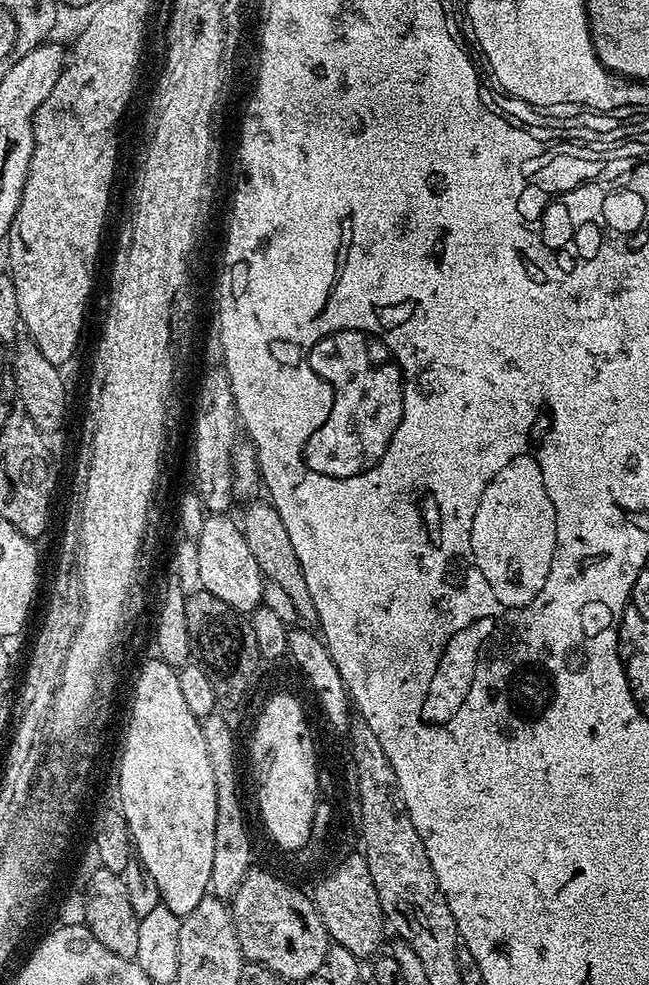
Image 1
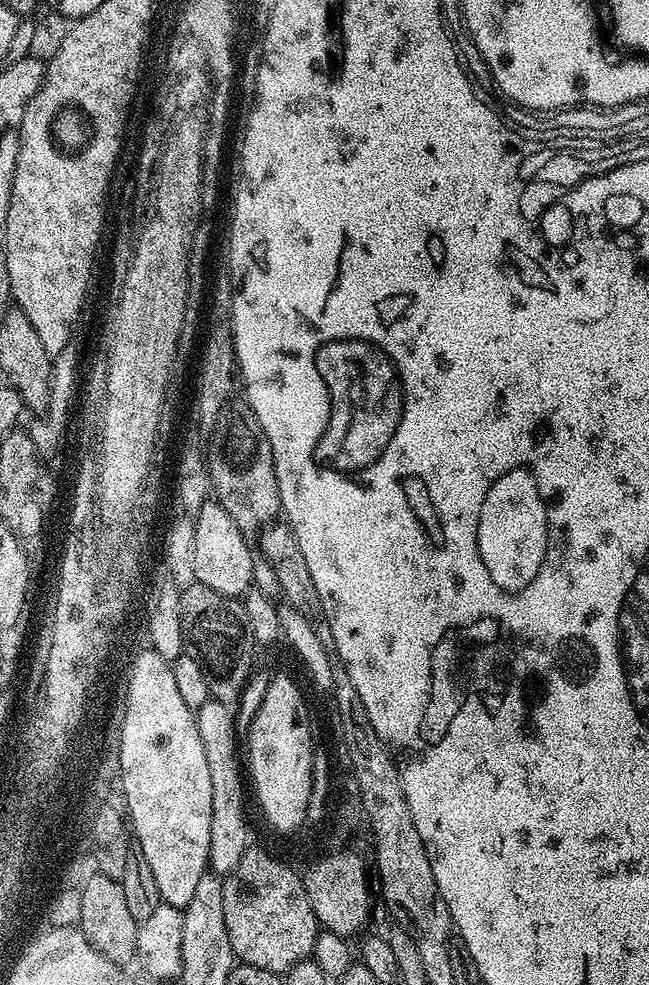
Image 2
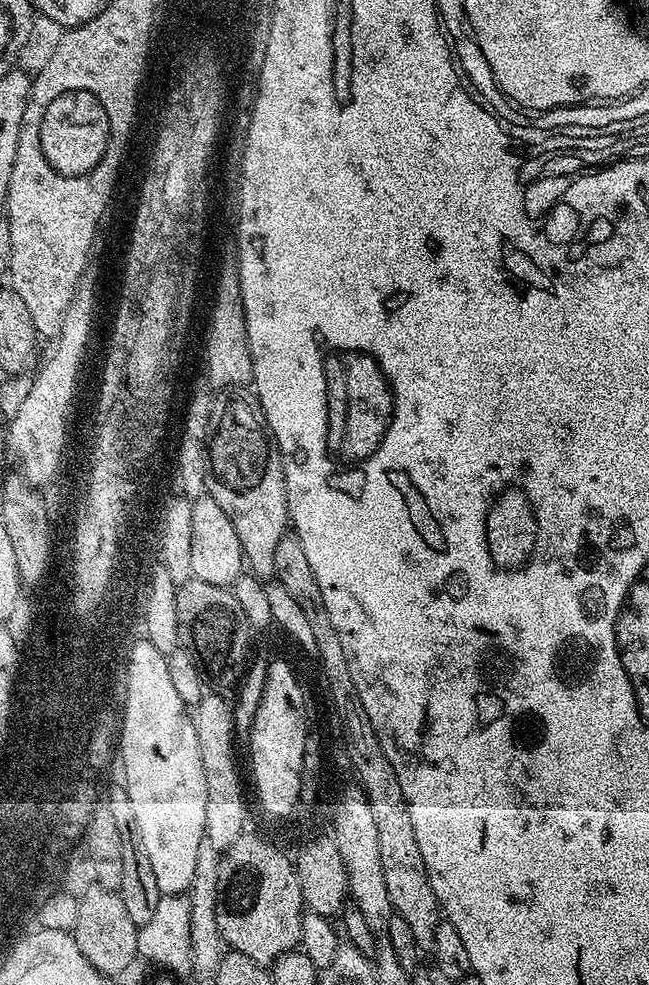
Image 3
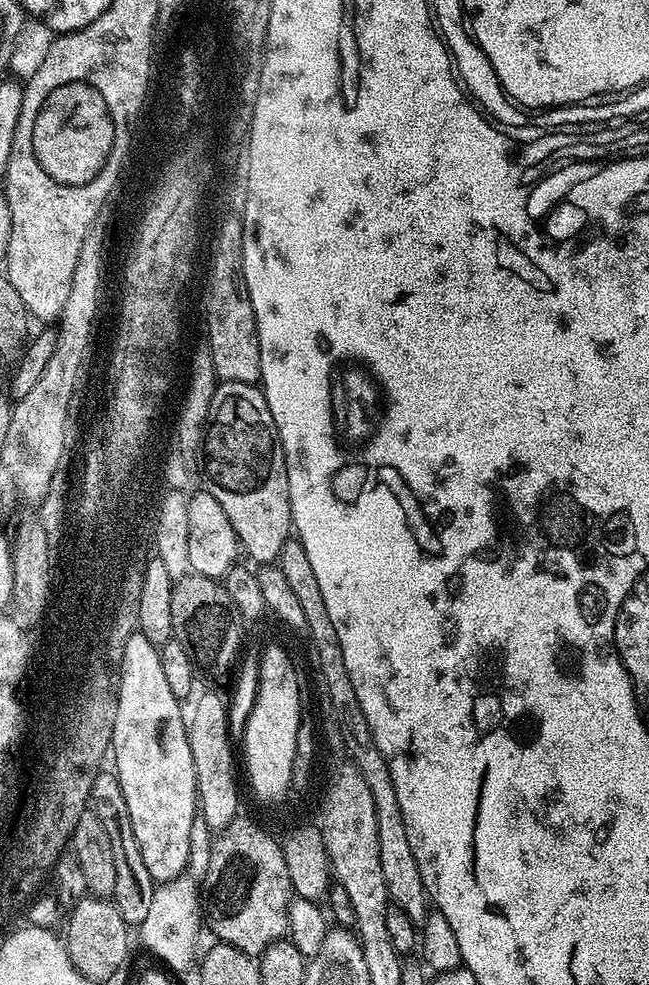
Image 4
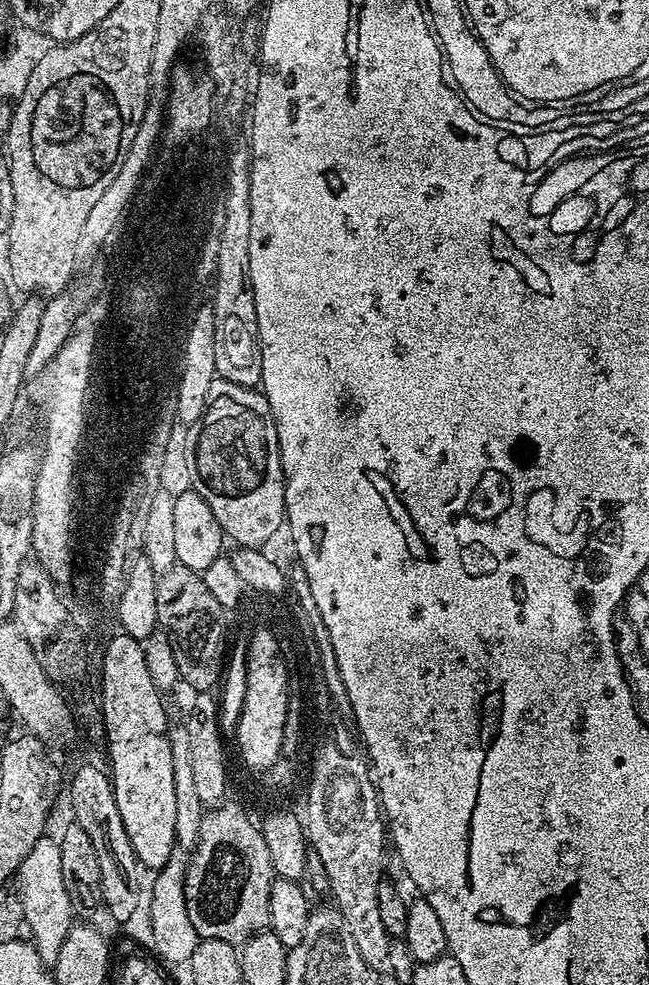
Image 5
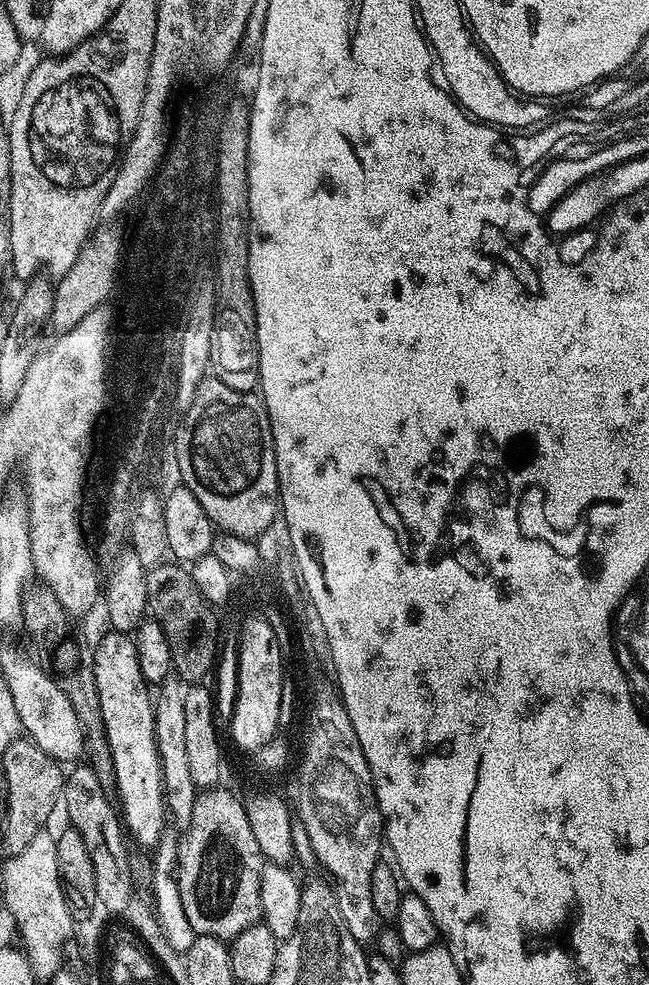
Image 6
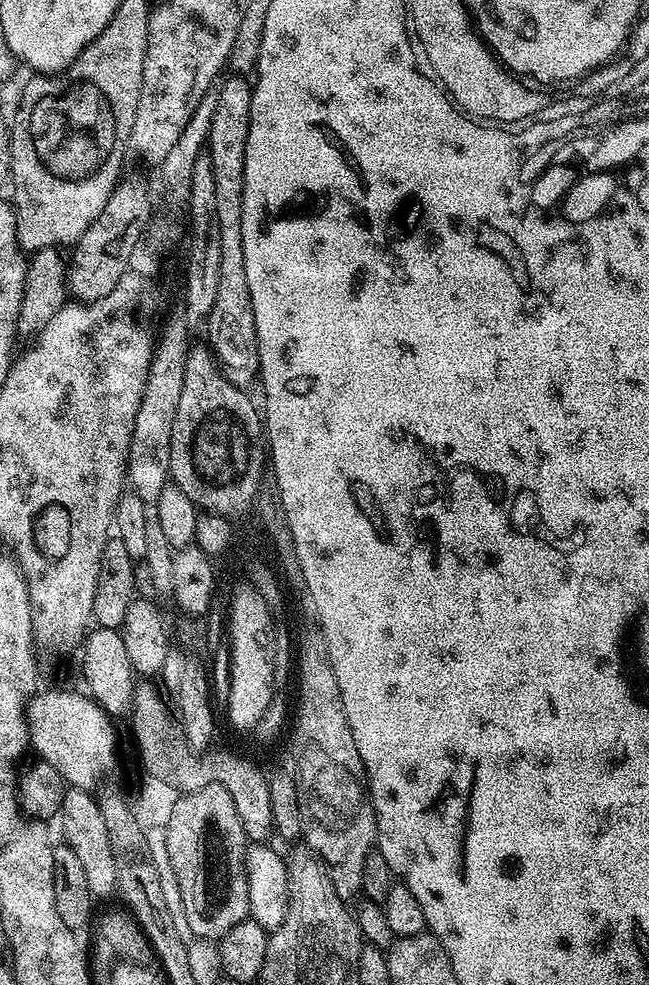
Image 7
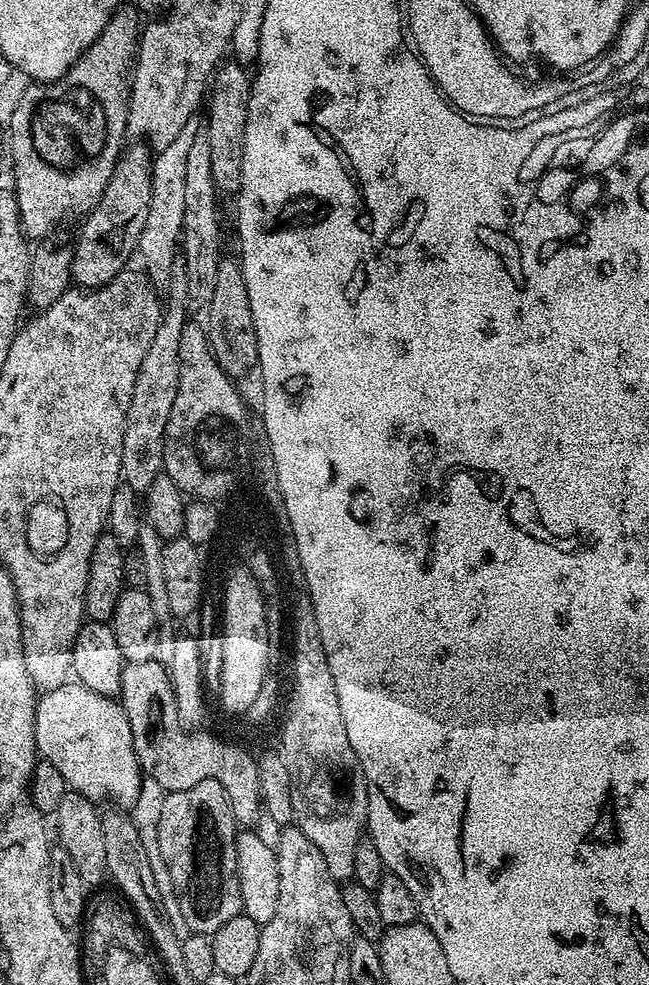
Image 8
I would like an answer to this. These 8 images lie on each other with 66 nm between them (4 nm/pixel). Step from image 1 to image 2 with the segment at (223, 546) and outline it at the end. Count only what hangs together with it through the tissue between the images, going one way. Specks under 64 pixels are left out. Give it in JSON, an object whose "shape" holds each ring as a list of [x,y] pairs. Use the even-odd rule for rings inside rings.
{"shape":[[[219,502],[204,503],[198,510],[196,529],[194,530],[194,574],[197,581],[218,594],[233,598],[243,597],[253,587],[252,561],[254,552],[248,549],[246,534],[226,514]]]}

